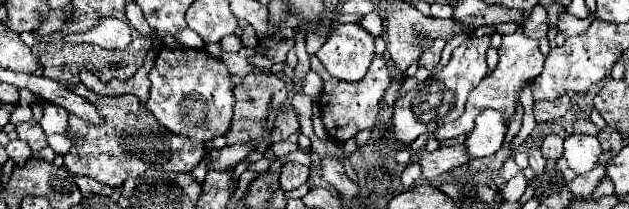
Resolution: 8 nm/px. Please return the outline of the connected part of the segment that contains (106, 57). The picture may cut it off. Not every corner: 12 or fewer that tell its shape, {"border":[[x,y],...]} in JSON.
{"border":[[132,36],[124,50],[64,40],[40,56],[44,76],[78,84],[82,68],[102,82],[132,78],[148,50]]}

